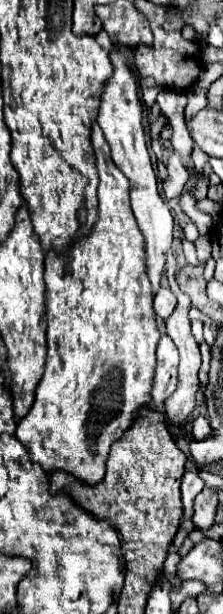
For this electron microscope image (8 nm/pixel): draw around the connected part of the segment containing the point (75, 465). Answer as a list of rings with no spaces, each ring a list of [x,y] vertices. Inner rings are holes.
[[[94,124],[92,128],[92,146],[96,152],[96,168],[100,174],[100,186],[98,186],[98,222],[92,228],[90,236],[76,242],[76,246],[72,246],[66,254],[46,254],[44,260],[44,282],[46,282],[46,322],[48,322],[48,356],[46,356],[46,370],[44,376],[38,384],[36,390],[36,398],[34,404],[30,408],[30,412],[26,414],[26,418],[22,418],[20,426],[16,428],[16,438],[20,442],[24,442],[24,446],[28,446],[28,456],[32,458],[32,462],[38,462],[46,474],[52,474],[56,470],[68,472],[74,478],[86,482],[86,484],[98,484],[102,482],[104,474],[106,474],[106,460],[108,460],[108,452],[112,442],[116,442],[116,438],[120,438],[128,426],[132,426],[132,420],[136,420],[138,412],[142,408],[148,408],[152,402],[152,378],[154,378],[154,366],[156,366],[156,346],[160,340],[160,332],[156,326],[156,314],[154,314],[154,306],[152,306],[152,290],[150,290],[150,280],[146,276],[146,266],[144,266],[144,238],[136,226],[132,208],[130,208],[130,184],[128,178],[116,168],[116,164],[110,158],[110,148],[108,142],[104,140],[104,134],[100,130],[98,124]]]

